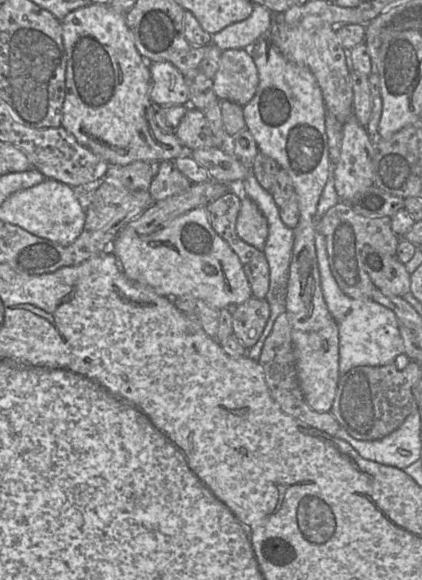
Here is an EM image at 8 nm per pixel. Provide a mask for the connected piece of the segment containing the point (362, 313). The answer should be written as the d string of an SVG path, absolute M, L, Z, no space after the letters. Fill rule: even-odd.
M319 231L315 233L315 248L323 297L339 330L339 375L343 375L357 366L382 366L394 363L398 356L404 354L403 339L399 331L399 322L395 313L387 307L376 303L372 298L353 299L342 292L331 273L326 252L325 238Z

